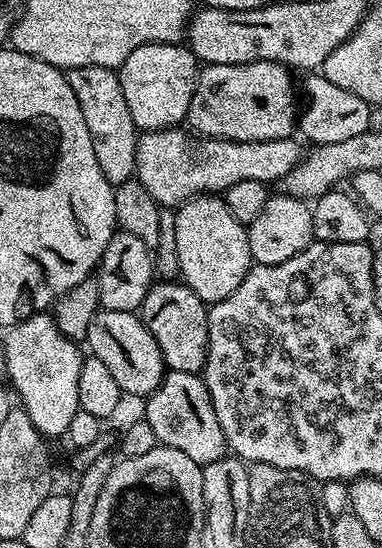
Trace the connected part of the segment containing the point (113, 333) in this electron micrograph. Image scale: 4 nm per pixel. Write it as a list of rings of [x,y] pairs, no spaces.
[[[98,311],[95,321],[91,321],[87,347],[93,350],[90,351],[92,358],[107,365],[107,370],[115,376],[115,382],[126,396],[148,397],[161,384],[167,370],[163,353],[149,332],[149,326],[140,314],[132,311]]]

